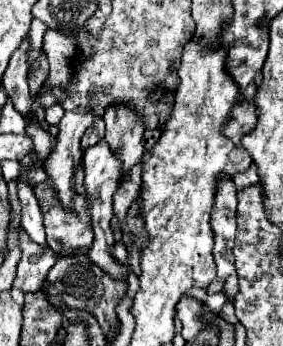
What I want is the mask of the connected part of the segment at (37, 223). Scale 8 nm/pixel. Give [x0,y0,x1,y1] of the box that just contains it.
[19,173,47,247]

